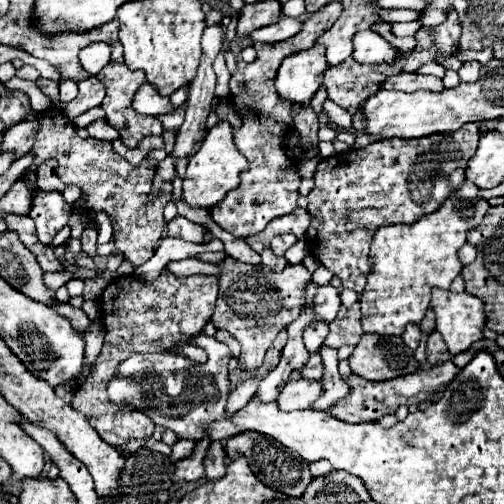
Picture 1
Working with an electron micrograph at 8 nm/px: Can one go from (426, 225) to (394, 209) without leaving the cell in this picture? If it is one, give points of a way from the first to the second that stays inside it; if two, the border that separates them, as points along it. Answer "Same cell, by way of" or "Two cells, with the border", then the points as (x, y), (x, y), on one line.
Two cells, with the border (365, 284), (370, 272), (370, 241), (373, 239), (375, 230), (384, 225), (413, 224), (422, 215), (438, 210), (439, 206), (453, 194)

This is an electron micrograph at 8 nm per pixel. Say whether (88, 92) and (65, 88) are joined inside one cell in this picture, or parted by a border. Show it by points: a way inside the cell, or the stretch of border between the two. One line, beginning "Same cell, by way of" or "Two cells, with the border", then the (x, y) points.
Two cells, with the border (61, 108), (65, 107), (67, 104), (69, 104), (69, 102), (72, 102), (77, 97), (78, 86), (76, 81)

